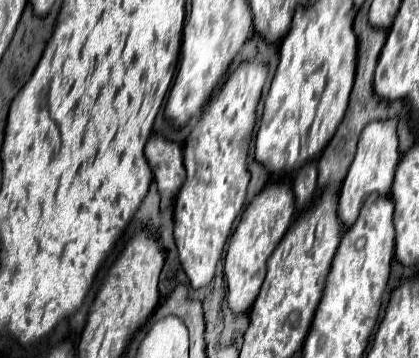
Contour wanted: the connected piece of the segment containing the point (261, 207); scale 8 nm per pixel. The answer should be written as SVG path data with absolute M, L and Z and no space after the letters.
M270 181L246 207L242 219L230 239L224 259L224 275L228 281L228 305L234 313L248 313L258 297L262 281L266 277L266 261L288 231L294 219L294 193L284 181Z

